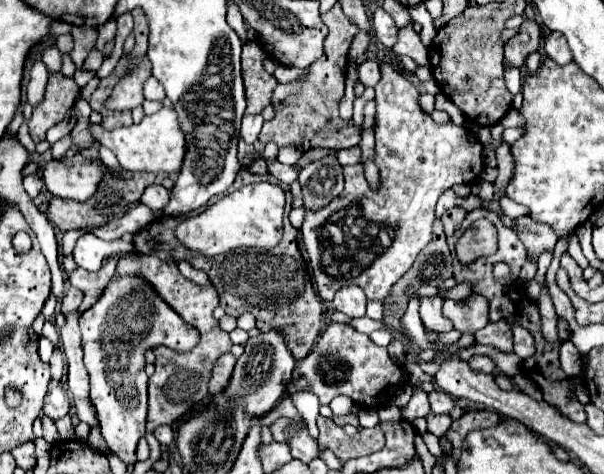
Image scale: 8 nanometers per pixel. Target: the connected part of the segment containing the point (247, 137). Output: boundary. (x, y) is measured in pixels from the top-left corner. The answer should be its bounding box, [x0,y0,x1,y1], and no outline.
[240,115,264,143]

